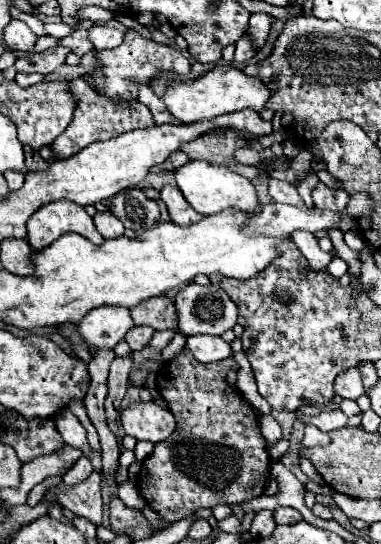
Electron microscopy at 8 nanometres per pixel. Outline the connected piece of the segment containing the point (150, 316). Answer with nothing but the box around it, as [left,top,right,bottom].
[132,296,178,330]

